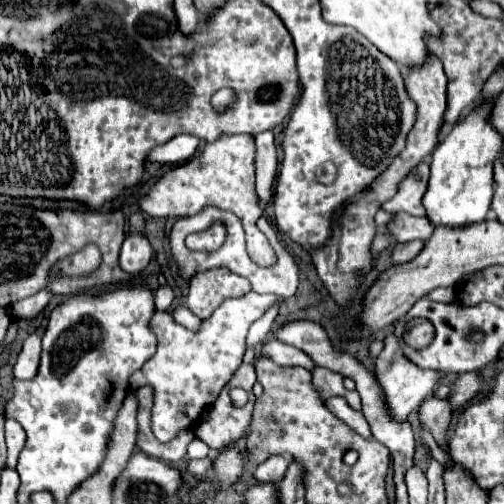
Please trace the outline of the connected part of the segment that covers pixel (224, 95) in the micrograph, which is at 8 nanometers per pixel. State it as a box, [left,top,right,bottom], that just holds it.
[213,89,233,111]

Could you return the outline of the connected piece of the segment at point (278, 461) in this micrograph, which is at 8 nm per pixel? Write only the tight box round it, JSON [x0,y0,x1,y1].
[253,455,289,483]

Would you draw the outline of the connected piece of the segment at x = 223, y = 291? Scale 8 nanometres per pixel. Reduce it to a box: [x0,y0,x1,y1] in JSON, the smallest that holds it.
[187,267,249,319]

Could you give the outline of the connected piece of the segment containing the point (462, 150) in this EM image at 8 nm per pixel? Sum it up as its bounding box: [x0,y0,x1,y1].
[423,105,501,227]

